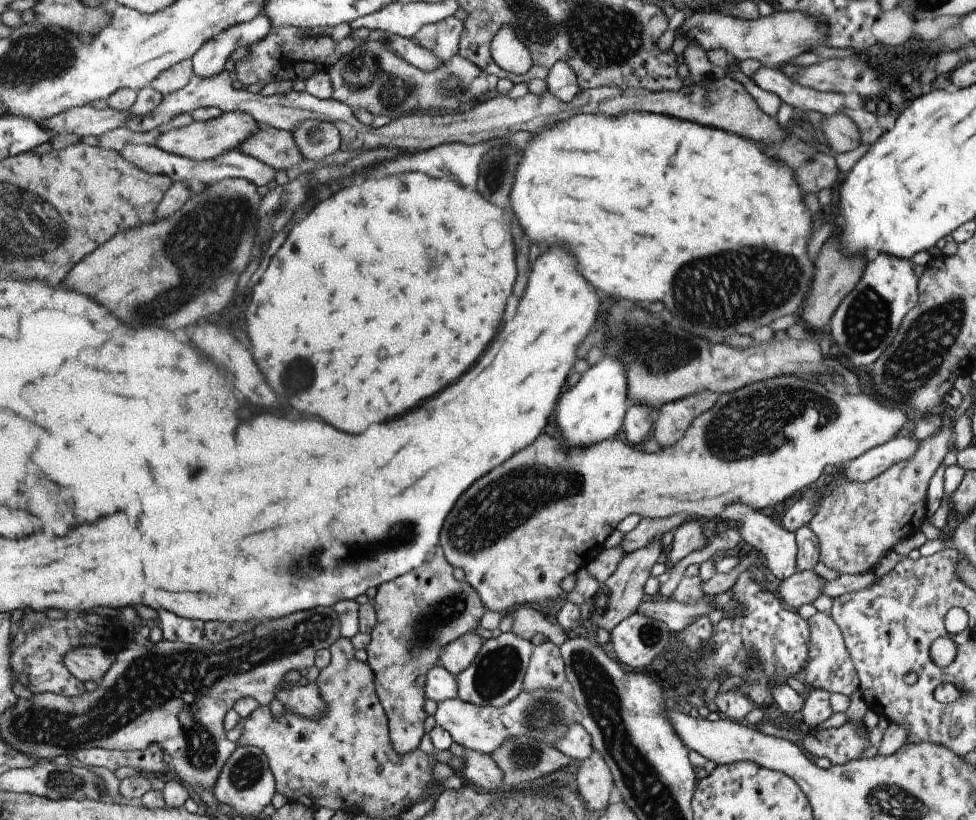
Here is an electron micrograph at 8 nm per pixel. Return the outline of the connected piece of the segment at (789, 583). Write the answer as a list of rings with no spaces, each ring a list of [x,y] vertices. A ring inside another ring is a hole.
[[[813,570],[795,572],[791,578],[783,580],[777,586],[779,588],[777,594],[785,604],[799,608],[803,604],[813,604],[819,596],[823,596],[823,586],[825,586],[825,580],[817,576]]]

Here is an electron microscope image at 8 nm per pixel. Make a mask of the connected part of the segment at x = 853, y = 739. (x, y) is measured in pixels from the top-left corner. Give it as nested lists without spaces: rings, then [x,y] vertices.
[[[845,722],[839,728],[829,730],[811,730],[801,738],[803,752],[815,758],[827,758],[831,766],[843,766],[851,760],[859,760],[869,748],[871,738],[865,730],[865,724]]]

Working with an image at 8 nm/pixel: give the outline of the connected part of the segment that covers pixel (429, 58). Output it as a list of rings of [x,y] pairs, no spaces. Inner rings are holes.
[[[389,34],[387,38],[391,38],[387,44],[389,44],[389,48],[391,48],[393,52],[397,52],[397,54],[399,54],[401,58],[405,58],[409,64],[413,64],[413,66],[417,66],[417,68],[421,68],[421,70],[425,70],[425,72],[439,70],[439,66],[443,64],[443,60],[441,60],[435,52],[419,46],[419,44],[417,44],[415,40],[411,40],[411,38],[393,36],[393,34]]]

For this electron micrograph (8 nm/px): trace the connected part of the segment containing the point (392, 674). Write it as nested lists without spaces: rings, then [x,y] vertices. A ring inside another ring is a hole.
[[[439,544],[419,570],[377,588],[379,626],[375,626],[371,644],[365,648],[367,664],[377,674],[377,690],[391,718],[391,740],[401,754],[413,754],[421,746],[427,720],[425,702],[429,698],[425,686],[431,670],[441,664],[443,652],[453,640],[471,634],[479,626],[487,610],[479,590],[467,580],[459,582],[453,576],[453,568],[445,548]]]

